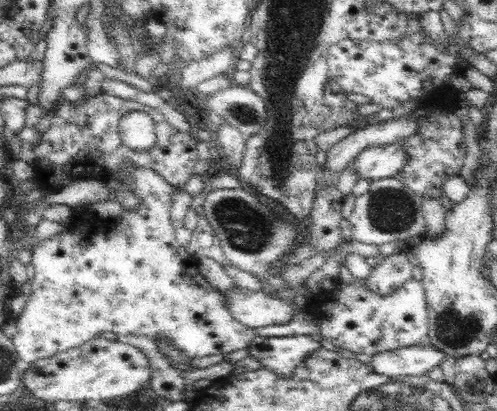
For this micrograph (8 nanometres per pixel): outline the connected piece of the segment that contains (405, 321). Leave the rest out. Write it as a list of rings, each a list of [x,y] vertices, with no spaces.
[[[354,279],[334,289],[312,295],[303,308],[311,313],[320,326],[321,338],[336,348],[349,349],[355,354],[376,355],[380,352],[418,345],[428,332],[425,289],[421,281],[409,279],[390,295],[376,295],[369,291],[363,280]]]

